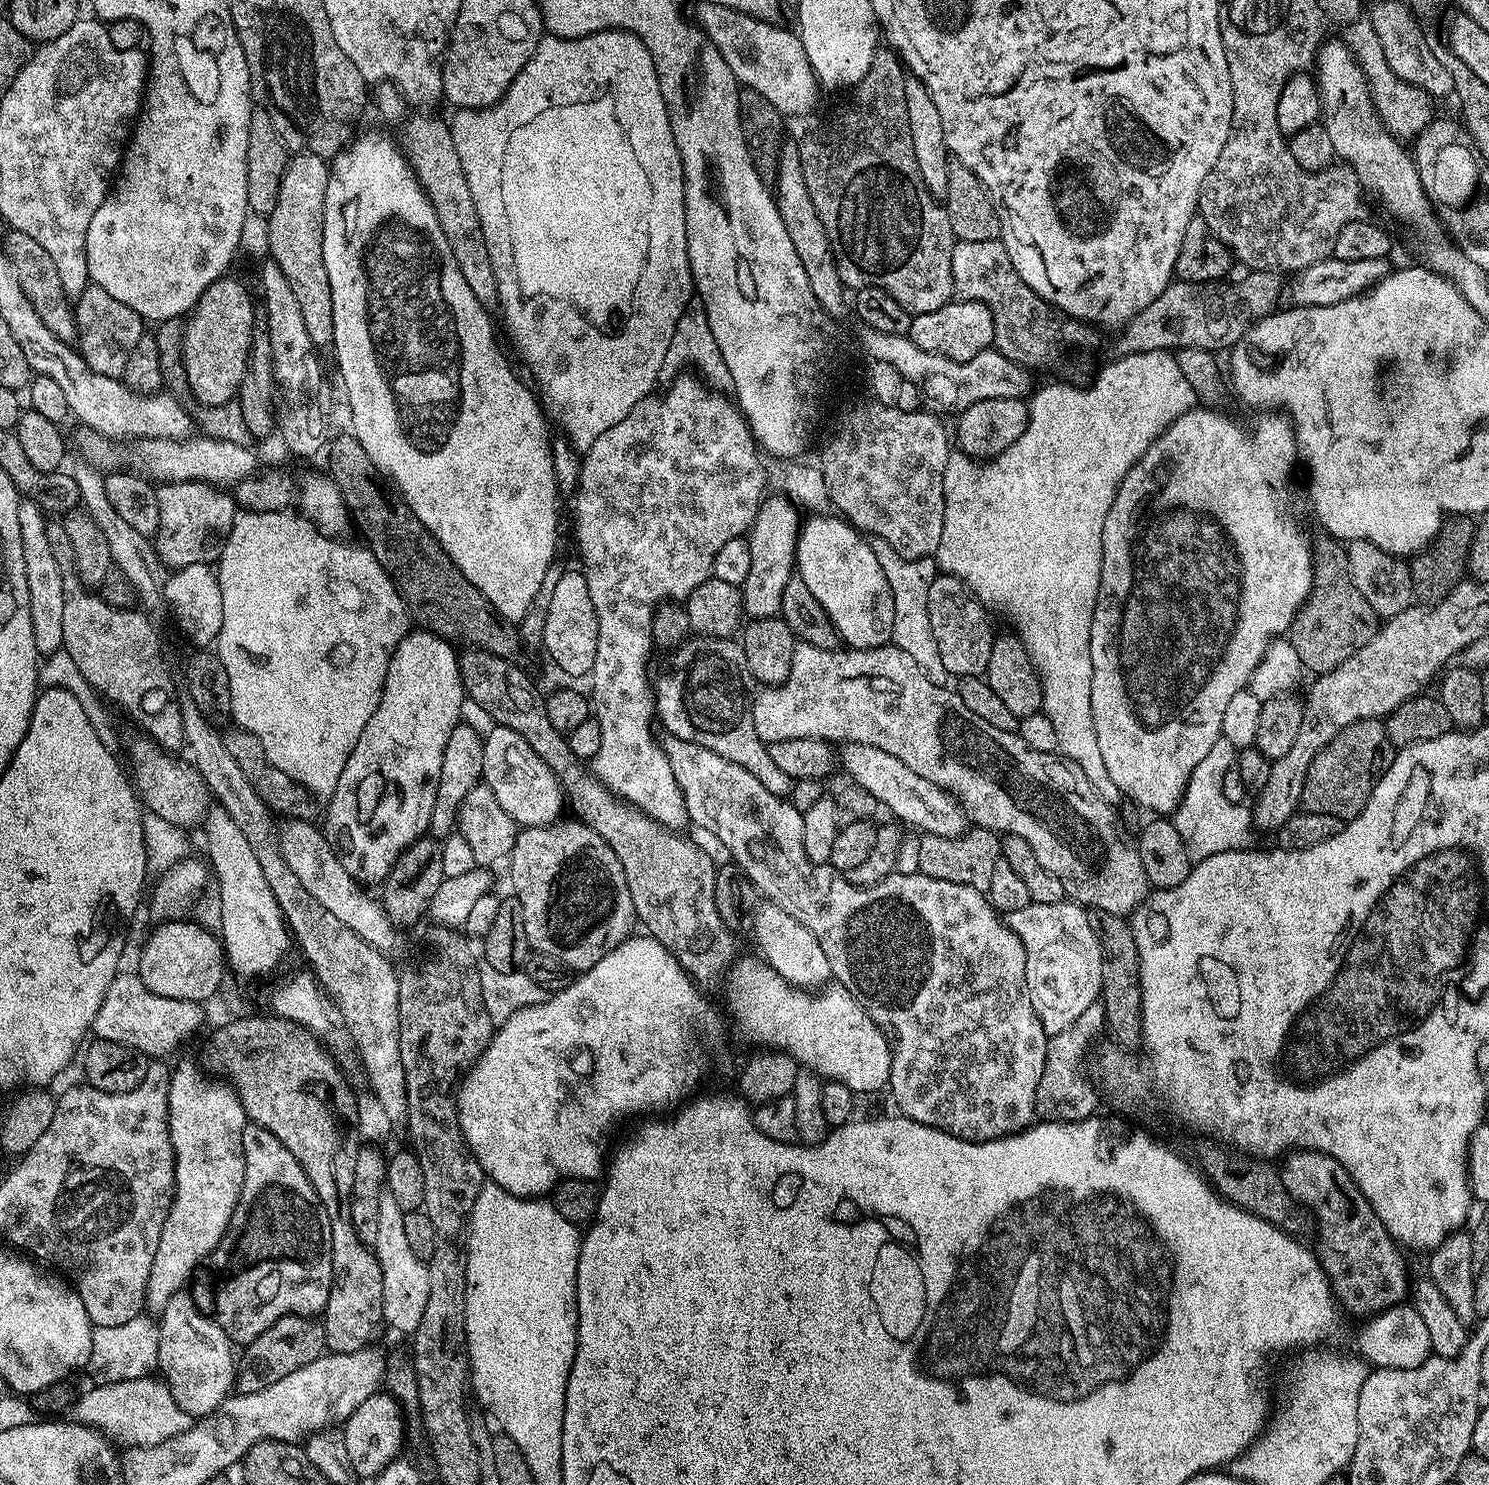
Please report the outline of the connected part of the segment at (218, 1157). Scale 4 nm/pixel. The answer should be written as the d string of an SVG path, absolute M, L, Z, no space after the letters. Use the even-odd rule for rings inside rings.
M180 1060L171 1069L168 1094L168 1129L174 1150L174 1182L172 1205L162 1226L162 1238L158 1250L154 1250L154 1262L150 1262L150 1278L146 1278L144 1306L149 1313L159 1314L166 1310L166 1302L174 1294L185 1291L198 1269L207 1261L209 1254L220 1244L226 1234L228 1223L242 1194L242 1182L246 1174L242 1134L250 1121L236 1089L227 1083L215 1084L192 1060Z

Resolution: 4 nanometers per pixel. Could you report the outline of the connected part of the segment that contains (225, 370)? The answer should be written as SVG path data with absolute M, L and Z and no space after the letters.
M221 278L212 283L202 294L202 298L198 298L184 324L184 369L188 391L197 404L226 404L235 401L247 366L256 308L252 304L251 294L238 281L228 279Z

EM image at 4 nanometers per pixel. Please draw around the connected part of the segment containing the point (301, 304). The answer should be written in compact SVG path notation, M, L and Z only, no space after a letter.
M296 152L291 157L282 174L282 182L278 186L278 202L274 210L266 217L268 221L269 246L267 255L282 268L294 298L298 298L298 307L302 310L302 319L306 322L306 334L310 334L310 342L317 350L332 348L334 338L334 302L330 290L330 274L326 274L326 262L322 258L322 222L326 206L326 186L328 185L329 161L318 154Z

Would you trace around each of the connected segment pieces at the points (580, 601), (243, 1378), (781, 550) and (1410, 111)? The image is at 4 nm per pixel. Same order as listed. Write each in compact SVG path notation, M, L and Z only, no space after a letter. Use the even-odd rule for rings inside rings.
M566 570L562 578L558 578L558 586L554 586L554 598L547 611L542 648L552 655L553 662L566 675L587 677L591 673L594 654L598 650L598 618L583 571Z
M287 1316L278 1318L270 1330L262 1330L254 1342L243 1349L244 1357L239 1357L238 1367L234 1372L234 1384L240 1392L257 1392L266 1385L278 1382L278 1378L286 1378L286 1374L294 1374L302 1366L314 1362L325 1355L324 1325L319 1319L310 1316Z
M769 495L756 512L756 521L747 537L750 546L750 574L742 585L744 614L752 620L765 620L780 610L782 590L796 567L796 540L802 527L801 509L787 495Z
M1363 7L1356 11L1356 16L1348 16L1348 20L1335 20L1331 27L1340 32L1345 32L1343 35L1346 37L1346 43L1351 48L1356 61L1359 62L1360 69L1364 71L1372 101L1385 130L1401 142L1415 141L1422 129L1427 124L1432 123L1434 119L1434 113L1432 113L1433 97L1418 86L1398 78L1398 74L1394 74L1390 70L1390 66L1386 62L1386 54L1382 54L1382 46L1374 34L1372 25L1366 19L1366 12Z

